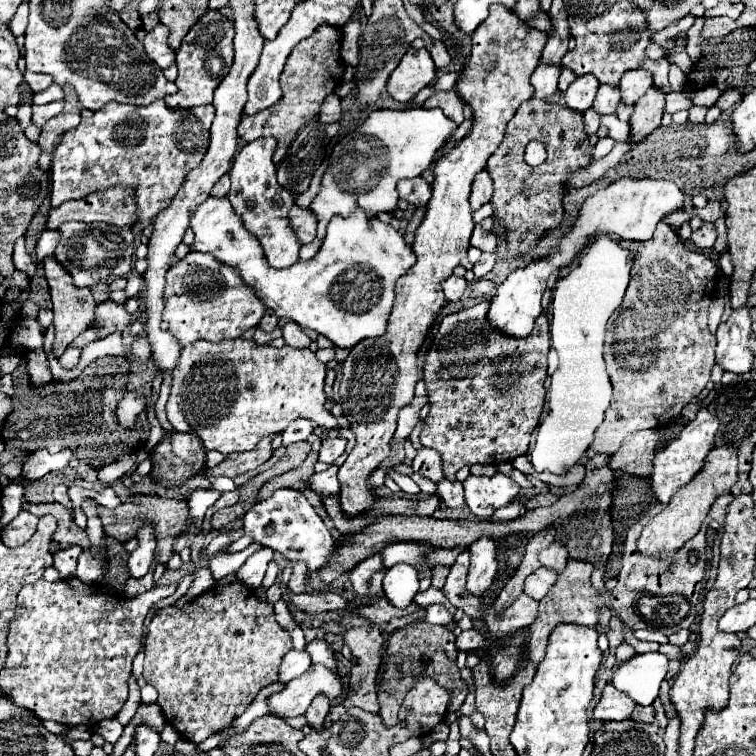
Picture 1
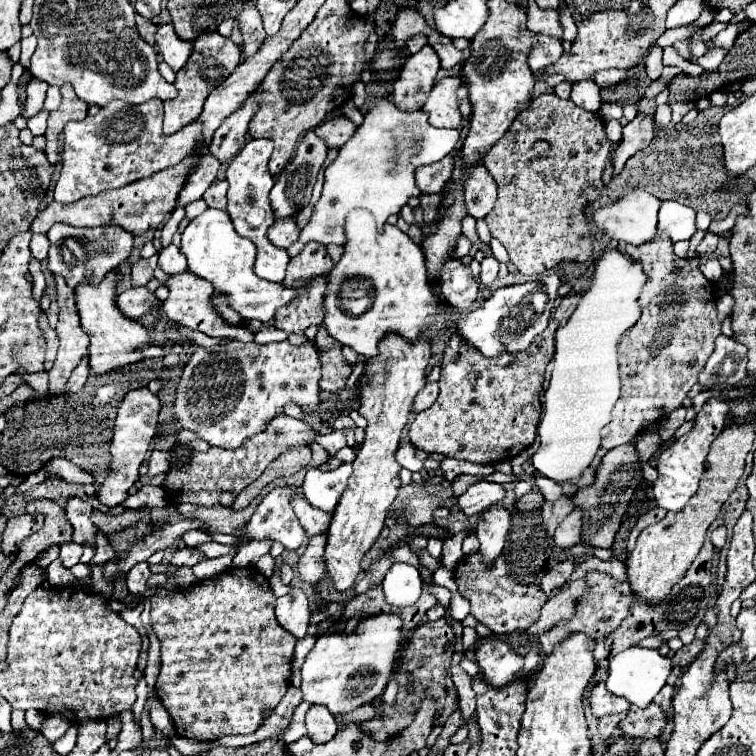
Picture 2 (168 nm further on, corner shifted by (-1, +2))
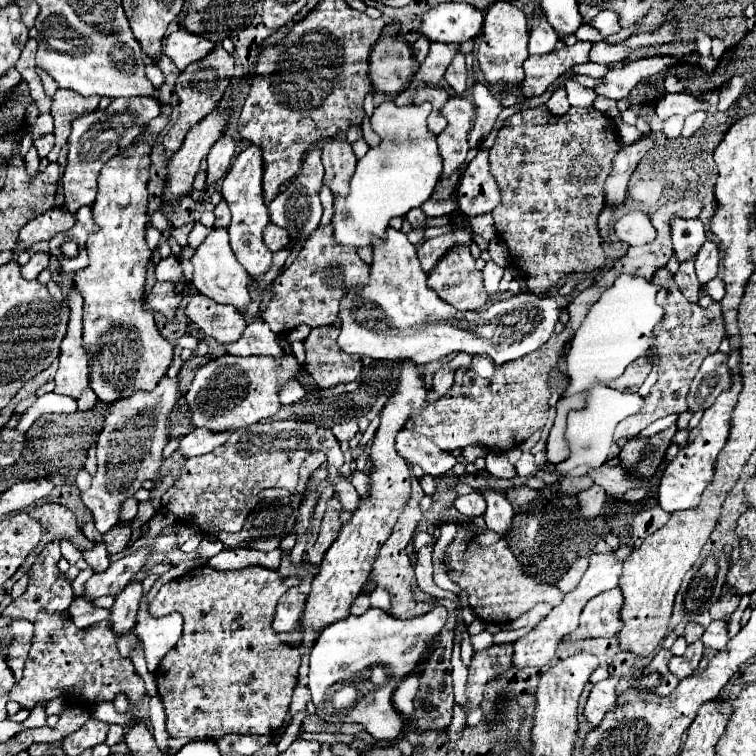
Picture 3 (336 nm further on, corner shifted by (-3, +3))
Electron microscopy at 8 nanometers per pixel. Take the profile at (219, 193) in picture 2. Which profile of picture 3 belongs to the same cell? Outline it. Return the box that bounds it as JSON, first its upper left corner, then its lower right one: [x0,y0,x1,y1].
[214,198,230,226]

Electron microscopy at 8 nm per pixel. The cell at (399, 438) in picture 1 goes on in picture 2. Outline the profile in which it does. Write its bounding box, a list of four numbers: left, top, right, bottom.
[412,381,438,413]

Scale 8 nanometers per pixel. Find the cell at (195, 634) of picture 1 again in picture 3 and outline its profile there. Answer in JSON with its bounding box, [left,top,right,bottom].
[150,566,300,752]

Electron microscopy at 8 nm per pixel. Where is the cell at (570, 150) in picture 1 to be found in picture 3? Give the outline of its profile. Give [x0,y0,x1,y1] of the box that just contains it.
[490,104,620,294]

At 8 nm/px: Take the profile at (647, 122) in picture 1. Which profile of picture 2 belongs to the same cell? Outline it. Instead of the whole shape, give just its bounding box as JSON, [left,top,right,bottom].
[612,115,654,175]

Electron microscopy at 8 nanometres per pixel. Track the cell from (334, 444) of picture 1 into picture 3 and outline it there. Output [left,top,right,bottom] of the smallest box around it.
[332,420,358,442]

